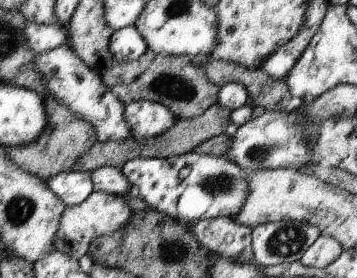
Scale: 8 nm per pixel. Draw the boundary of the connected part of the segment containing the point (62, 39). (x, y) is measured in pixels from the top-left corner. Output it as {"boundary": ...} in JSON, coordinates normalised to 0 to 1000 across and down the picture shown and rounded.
{"boundary":[[[76,76],[70,122],[78,162],[104,198],[143,187],[160,169],[193,158],[190,104],[165,79],[160,86],[123,90]]]}

